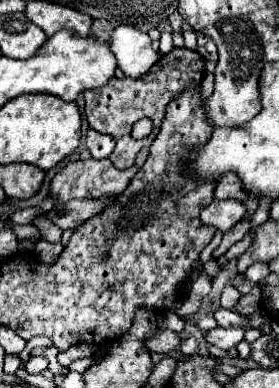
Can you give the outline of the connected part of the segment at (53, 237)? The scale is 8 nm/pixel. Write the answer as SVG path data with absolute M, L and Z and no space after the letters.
M45 215L35 219L35 227L41 231L41 239L45 239L49 243L59 243L61 241L61 229L55 223L51 223Z

